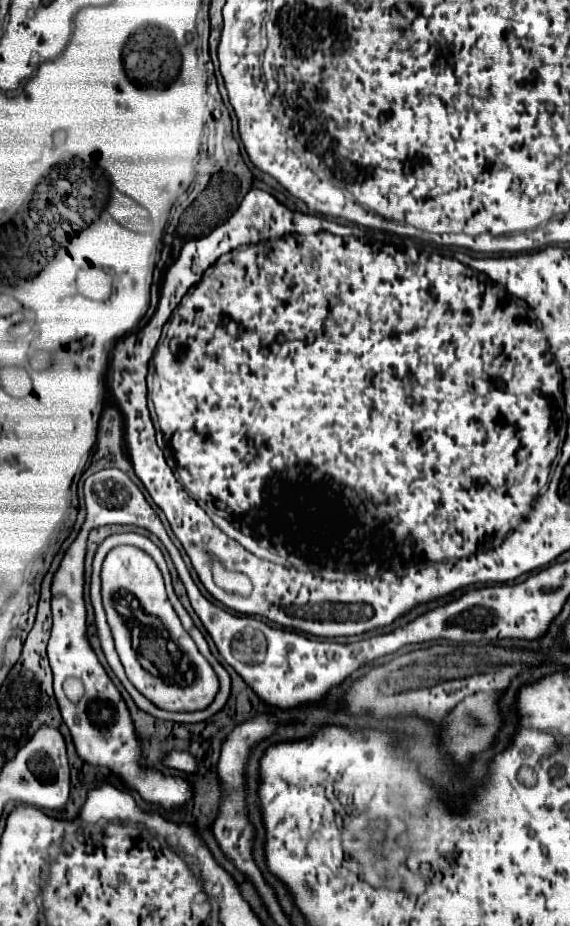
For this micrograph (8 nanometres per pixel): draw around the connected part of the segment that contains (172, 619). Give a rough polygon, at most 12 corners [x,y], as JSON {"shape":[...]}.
{"shape":[[153,558],[103,562],[107,622],[131,684],[171,712],[207,708],[217,674]]}

